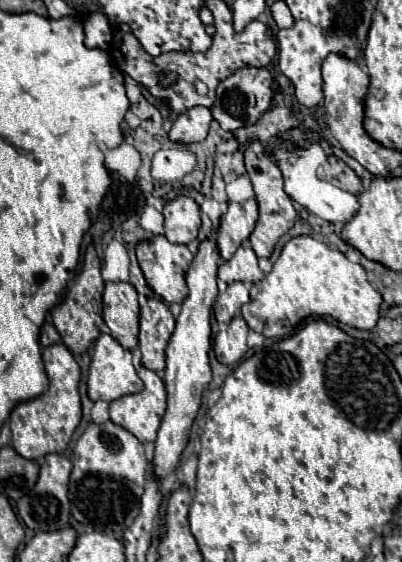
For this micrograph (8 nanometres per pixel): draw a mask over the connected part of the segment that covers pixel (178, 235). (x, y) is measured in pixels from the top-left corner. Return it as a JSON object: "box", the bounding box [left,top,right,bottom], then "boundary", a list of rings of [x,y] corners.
{"box":[165,196,201,244],"boundary":[[[179,196],[165,204],[165,236],[173,244],[193,244],[197,240],[197,232],[201,228],[201,212],[199,204],[193,198]]]}

